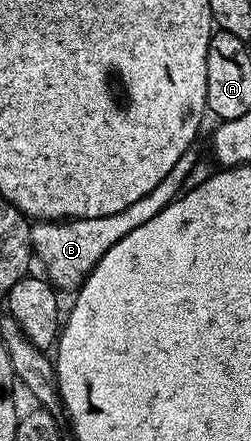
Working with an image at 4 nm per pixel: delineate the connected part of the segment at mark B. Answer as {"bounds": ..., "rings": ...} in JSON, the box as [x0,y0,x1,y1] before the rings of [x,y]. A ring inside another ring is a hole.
{"bounds":[29,149,196,293],"rings":[[[190,149],[187,153],[183,153],[183,157],[179,157],[175,169],[171,169],[171,173],[167,173],[167,177],[163,177],[163,181],[159,181],[159,185],[155,189],[151,189],[151,193],[139,197],[139,201],[135,201],[135,205],[127,205],[127,209],[123,209],[119,213],[111,213],[107,217],[98,219],[34,222],[29,229],[29,241],[36,258],[38,255],[45,262],[46,272],[44,271],[44,274],[54,288],[60,289],[62,292],[64,292],[63,290],[70,291],[70,293],[76,292],[91,273],[91,269],[101,260],[103,253],[107,253],[107,249],[111,249],[111,245],[115,245],[115,241],[123,241],[123,237],[127,237],[127,233],[131,233],[131,229],[139,229],[139,225],[151,221],[151,217],[158,215],[182,194],[183,188],[186,186],[185,178],[192,173],[196,163],[196,150]]]}

